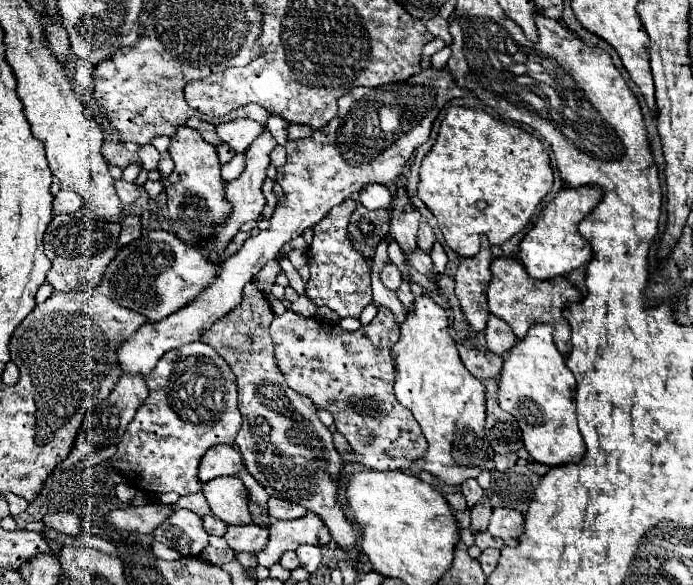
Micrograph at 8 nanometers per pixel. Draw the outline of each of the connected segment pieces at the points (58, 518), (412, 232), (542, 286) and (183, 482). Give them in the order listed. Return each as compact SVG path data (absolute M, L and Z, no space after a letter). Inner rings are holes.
M56 512L56 514L46 514L44 516L44 524L62 532L62 534L70 534L76 536L80 532L80 522L78 516L72 512Z
M400 188L398 194L394 196L392 210L394 210L390 218L392 226L386 236L392 236L392 240L398 242L404 254L414 252L418 248L416 234L418 234L418 224L420 224L420 212L412 206L404 188Z
M500 256L492 260L492 280L488 286L488 308L494 316L506 320L518 338L524 338L528 328L534 324L550 324L554 326L554 342L562 356L570 354L570 324L564 320L562 310L575 302L582 300L583 296L564 276L550 280L534 280L524 270L522 262L512 256ZM570 288L570 290L568 290Z
M192 342L180 348L174 348L166 352L156 368L146 376L148 384L148 398L138 408L134 420L128 424L124 438L120 440L118 452L110 458L112 466L122 472L126 482L130 486L163 494L178 492L180 496L188 496L192 492L202 490L202 482L198 480L198 466L202 456L208 448L216 444L234 444L236 432L240 430L242 416L238 412L238 400L236 400L236 378L228 364L220 358L220 354L204 344L204 342Z

